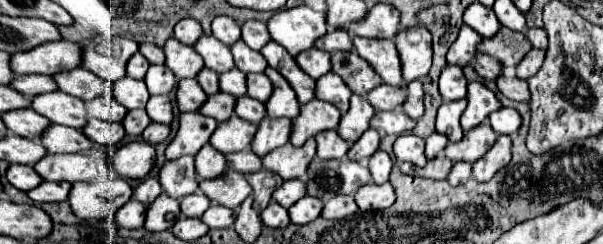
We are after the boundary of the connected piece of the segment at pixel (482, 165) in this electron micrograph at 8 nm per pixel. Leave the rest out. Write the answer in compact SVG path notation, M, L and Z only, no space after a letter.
M500 135L500 137L498 137L498 143L494 143L494 147L492 147L482 159L478 159L478 161L472 165L474 177L476 177L480 183L490 181L502 167L506 167L506 165L510 163L510 159L512 159L510 147L512 147L510 137Z

